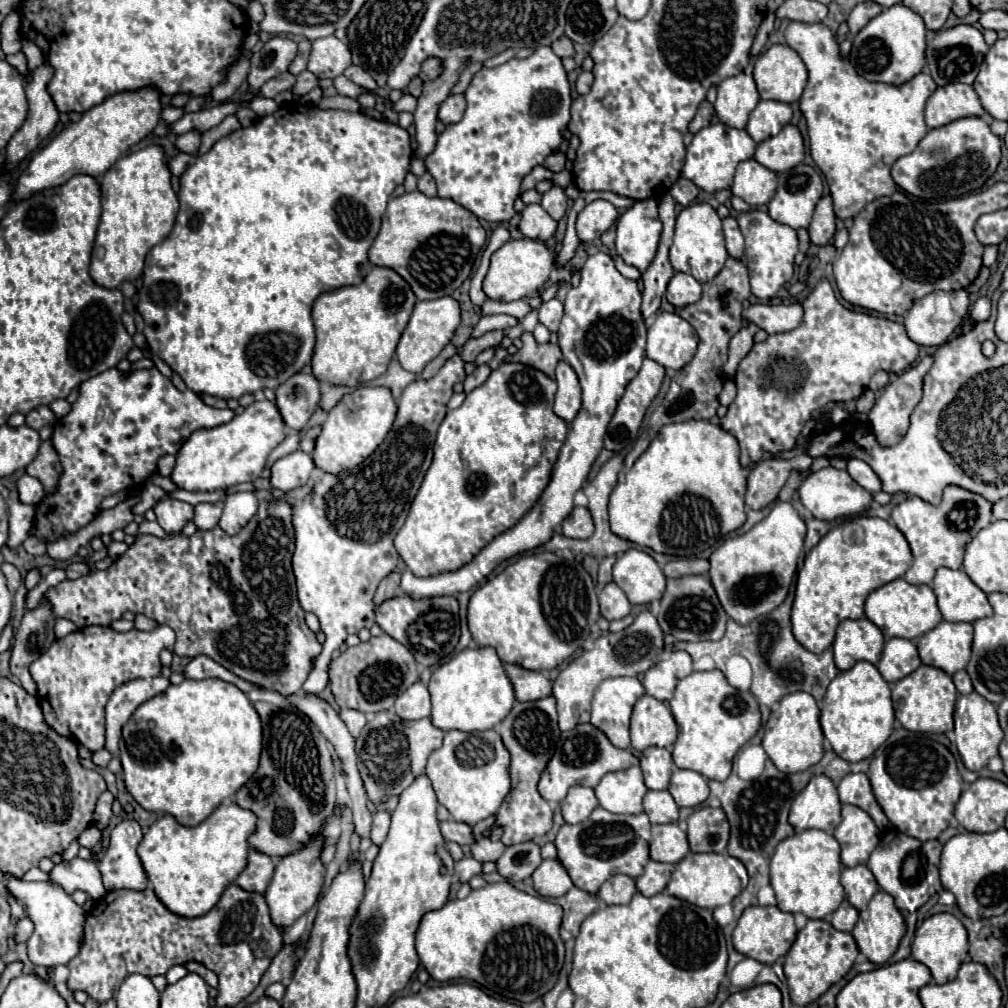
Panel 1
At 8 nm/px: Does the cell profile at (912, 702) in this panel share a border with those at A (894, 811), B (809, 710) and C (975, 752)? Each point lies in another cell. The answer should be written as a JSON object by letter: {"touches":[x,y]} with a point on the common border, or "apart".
{"A":{"touches":[911,731]},"B":"apart","C":{"touches":[953,714]}}

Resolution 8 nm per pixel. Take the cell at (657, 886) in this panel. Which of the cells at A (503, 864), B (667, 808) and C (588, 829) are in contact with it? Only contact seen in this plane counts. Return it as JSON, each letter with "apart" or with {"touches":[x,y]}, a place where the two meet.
{"A":"apart","B":"apart","C":{"touches":[643,869]}}

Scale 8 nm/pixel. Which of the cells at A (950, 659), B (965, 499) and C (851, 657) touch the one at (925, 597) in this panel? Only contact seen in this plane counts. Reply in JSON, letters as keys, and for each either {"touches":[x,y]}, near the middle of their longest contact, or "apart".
{"A":{"touches":[929,629]},"B":{"touches":[914,583]},"C":{"touches":[877,627]}}

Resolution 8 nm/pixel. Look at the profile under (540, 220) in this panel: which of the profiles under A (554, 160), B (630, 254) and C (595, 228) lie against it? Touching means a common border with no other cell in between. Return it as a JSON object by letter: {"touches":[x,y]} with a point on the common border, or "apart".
{"A":"apart","B":"apart","C":"apart"}

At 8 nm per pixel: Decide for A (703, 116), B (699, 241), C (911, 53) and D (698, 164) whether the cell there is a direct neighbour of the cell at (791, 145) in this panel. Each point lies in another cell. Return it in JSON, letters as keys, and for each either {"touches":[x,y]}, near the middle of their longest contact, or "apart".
{"A":"apart","B":"apart","C":"apart","D":{"touches":[755,150]}}

